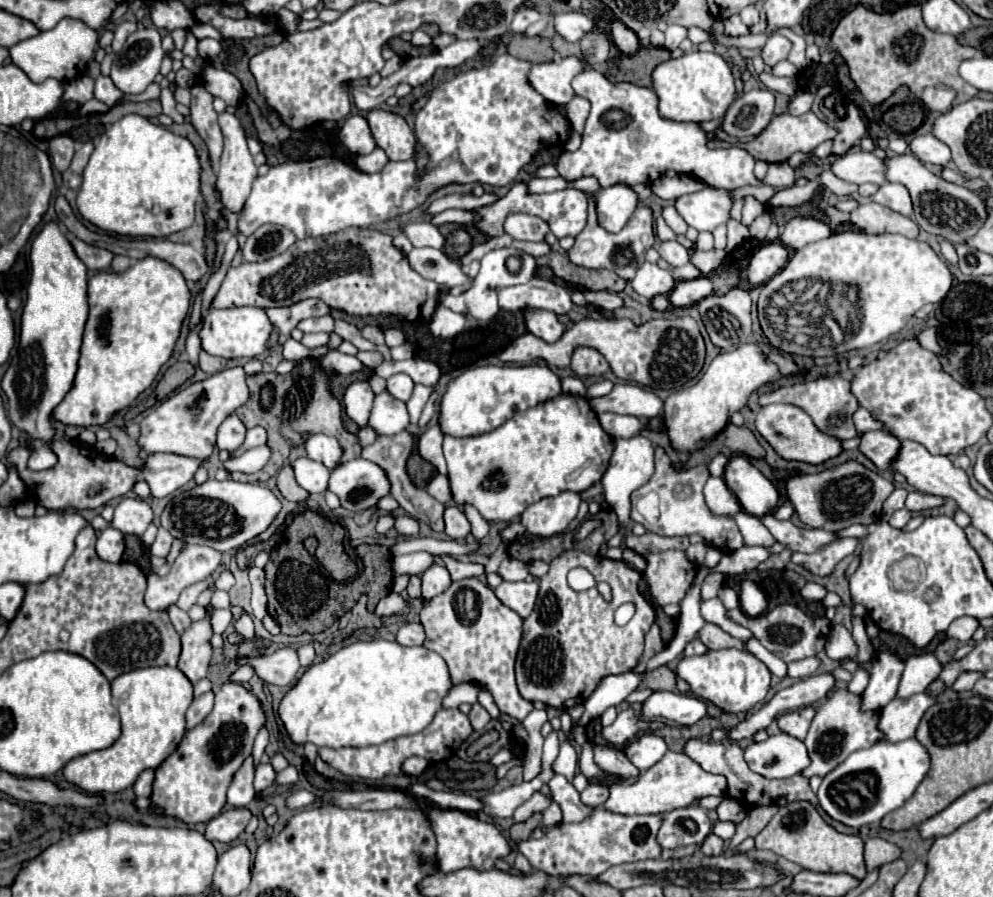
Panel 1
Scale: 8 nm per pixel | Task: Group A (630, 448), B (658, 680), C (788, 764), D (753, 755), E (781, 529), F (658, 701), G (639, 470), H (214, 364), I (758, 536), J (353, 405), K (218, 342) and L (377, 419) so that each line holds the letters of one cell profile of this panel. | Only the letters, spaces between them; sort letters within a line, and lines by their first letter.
A G
B
C D
E
F
H
I
J
K
L

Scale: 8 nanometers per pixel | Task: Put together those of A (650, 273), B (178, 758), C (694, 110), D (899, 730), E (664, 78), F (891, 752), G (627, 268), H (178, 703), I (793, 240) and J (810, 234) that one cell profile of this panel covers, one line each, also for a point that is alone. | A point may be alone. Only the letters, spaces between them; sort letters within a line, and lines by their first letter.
A
B
C E
D
F
G
H
I J

